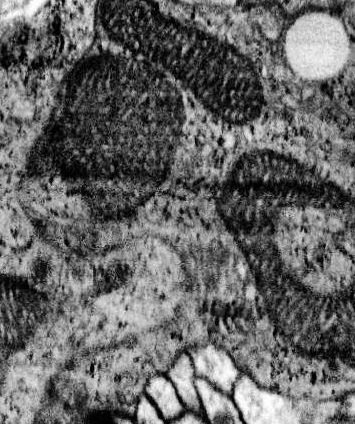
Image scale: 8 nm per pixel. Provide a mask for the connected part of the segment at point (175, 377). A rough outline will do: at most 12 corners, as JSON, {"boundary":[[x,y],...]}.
{"boundary":[[179,352],[165,376],[185,408],[201,408],[193,364]]}

